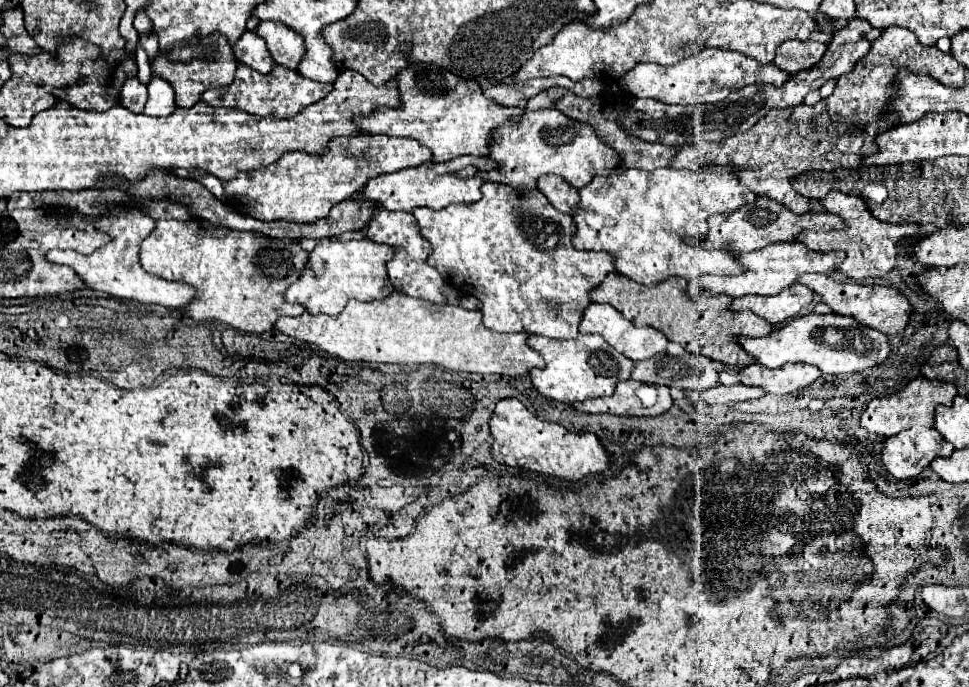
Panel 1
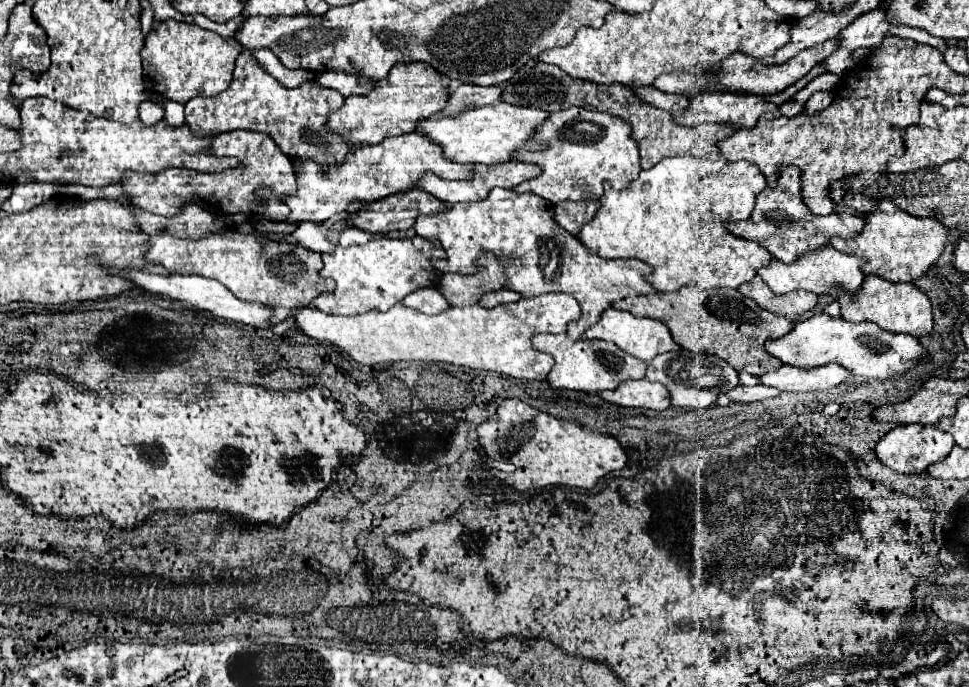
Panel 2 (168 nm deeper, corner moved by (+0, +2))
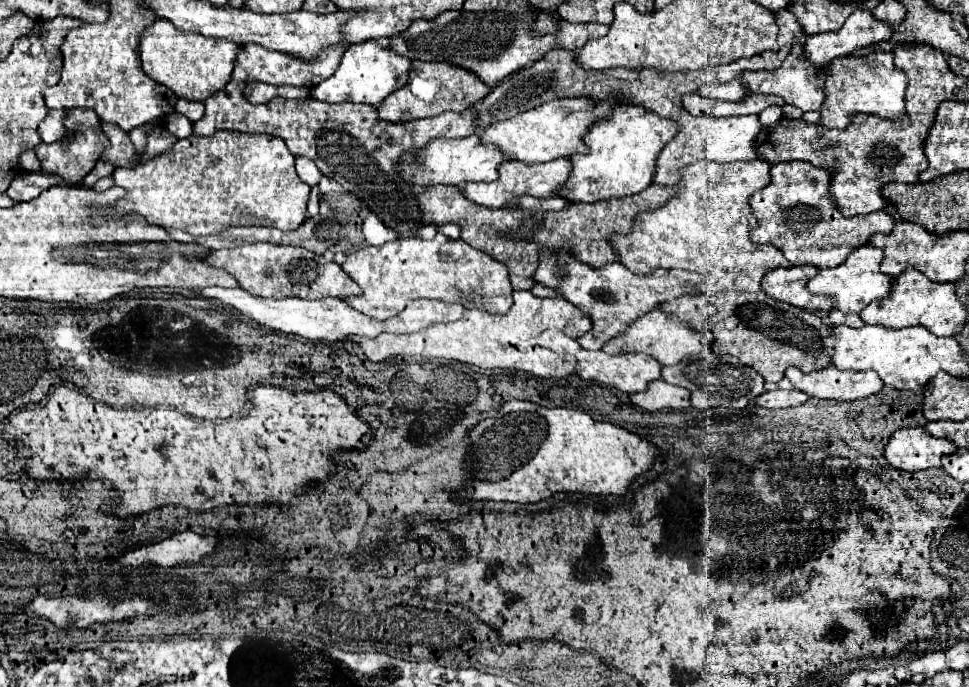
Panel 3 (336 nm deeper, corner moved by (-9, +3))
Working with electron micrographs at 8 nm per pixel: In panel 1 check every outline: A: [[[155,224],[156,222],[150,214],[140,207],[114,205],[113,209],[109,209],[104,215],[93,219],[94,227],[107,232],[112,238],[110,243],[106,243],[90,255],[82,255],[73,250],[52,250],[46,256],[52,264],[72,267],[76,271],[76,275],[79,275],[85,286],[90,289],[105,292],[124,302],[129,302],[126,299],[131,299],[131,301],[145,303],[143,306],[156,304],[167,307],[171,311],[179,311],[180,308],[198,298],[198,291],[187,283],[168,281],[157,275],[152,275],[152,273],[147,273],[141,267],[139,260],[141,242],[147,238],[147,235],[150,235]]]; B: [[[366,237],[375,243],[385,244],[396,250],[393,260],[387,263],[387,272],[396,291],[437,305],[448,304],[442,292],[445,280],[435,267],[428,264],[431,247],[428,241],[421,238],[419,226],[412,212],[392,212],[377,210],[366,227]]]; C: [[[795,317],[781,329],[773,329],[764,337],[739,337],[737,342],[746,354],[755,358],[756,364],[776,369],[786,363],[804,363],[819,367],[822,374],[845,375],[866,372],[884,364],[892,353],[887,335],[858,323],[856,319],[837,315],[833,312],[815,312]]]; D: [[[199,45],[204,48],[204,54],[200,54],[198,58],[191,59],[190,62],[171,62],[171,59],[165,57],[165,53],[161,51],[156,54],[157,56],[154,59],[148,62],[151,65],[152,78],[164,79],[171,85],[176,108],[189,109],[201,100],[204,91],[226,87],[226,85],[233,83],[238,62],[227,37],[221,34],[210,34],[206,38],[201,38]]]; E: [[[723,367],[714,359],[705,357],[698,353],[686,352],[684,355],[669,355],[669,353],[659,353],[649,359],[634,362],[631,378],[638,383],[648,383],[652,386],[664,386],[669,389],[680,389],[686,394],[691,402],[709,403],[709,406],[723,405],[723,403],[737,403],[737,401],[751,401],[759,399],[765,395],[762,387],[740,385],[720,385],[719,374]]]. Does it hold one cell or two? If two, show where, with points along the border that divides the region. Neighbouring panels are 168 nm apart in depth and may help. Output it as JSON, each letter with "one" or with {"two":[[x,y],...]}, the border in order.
{"A":"one","B":"one","C":"one","D":"one","E":{"two":[[719,384],[703,390],[686,389],[683,391]]}}

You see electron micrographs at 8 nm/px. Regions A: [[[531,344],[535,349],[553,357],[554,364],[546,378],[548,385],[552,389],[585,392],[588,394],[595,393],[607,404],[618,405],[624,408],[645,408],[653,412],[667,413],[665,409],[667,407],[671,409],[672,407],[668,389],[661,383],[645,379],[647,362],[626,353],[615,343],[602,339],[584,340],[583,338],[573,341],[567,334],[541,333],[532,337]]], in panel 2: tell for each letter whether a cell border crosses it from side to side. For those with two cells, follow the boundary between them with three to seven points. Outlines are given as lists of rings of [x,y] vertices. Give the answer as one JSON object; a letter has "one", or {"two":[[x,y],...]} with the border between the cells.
{"A":{"two":[[644,378],[628,379],[612,389],[597,393]]}}

